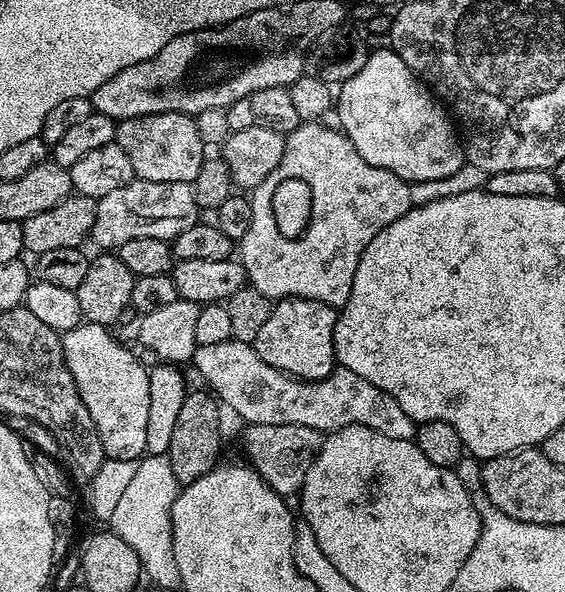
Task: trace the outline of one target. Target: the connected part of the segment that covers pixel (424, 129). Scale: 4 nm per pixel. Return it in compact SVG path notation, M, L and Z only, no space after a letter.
M373 50L368 56L366 65L362 65L362 69L354 73L354 77L339 84L334 111L335 114L340 114L339 130L348 136L354 149L362 153L364 160L375 167L390 169L390 173L394 173L407 184L438 181L442 177L450 177L450 173L458 173L458 169L466 162L461 144L458 142L457 128L444 104L394 50Z

